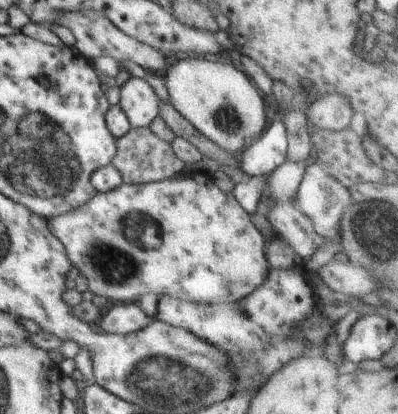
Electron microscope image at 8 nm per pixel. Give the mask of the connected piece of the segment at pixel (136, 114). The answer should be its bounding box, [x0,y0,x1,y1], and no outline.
[119,77,160,127]

